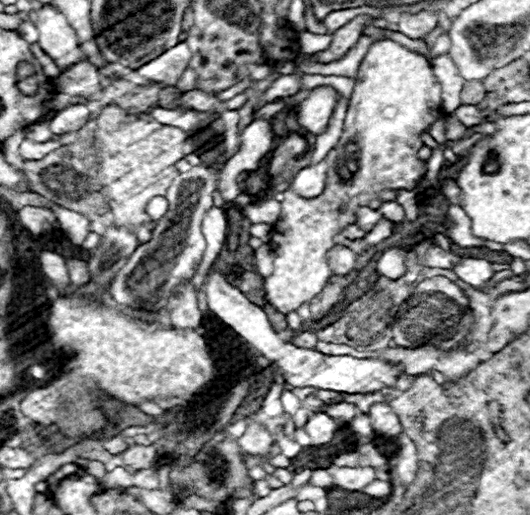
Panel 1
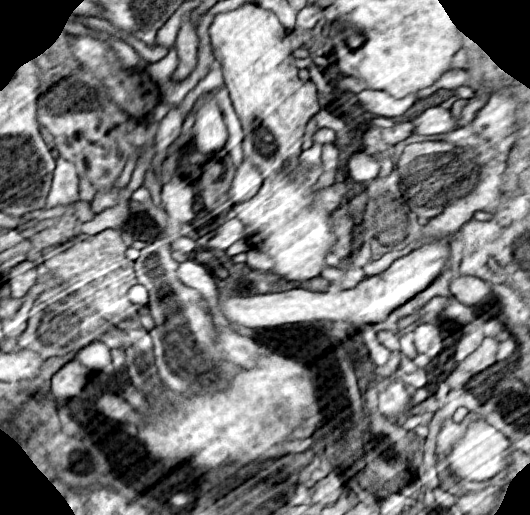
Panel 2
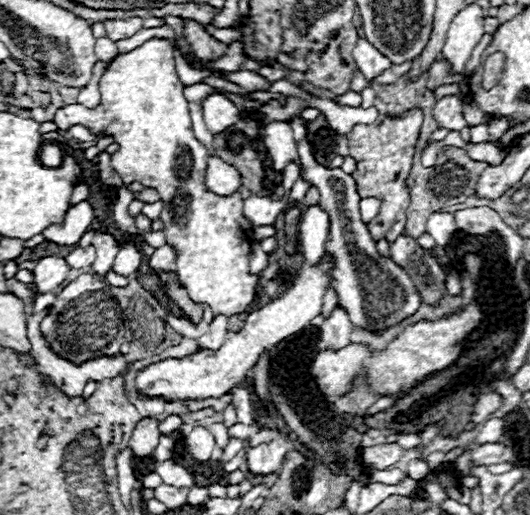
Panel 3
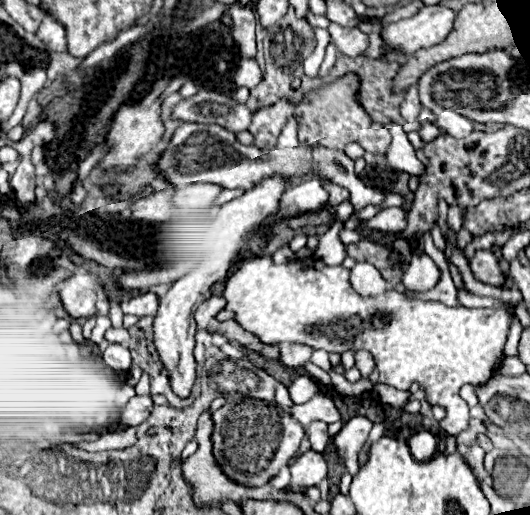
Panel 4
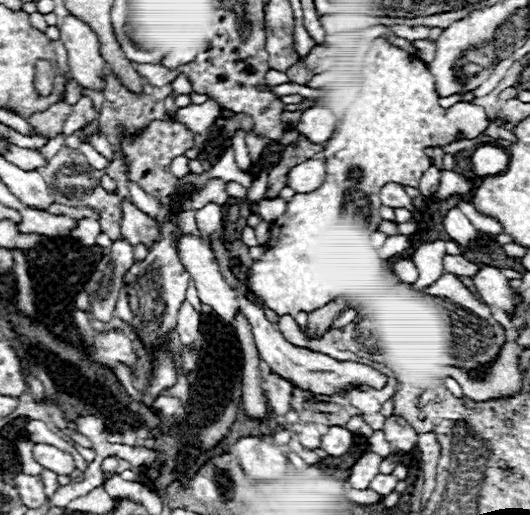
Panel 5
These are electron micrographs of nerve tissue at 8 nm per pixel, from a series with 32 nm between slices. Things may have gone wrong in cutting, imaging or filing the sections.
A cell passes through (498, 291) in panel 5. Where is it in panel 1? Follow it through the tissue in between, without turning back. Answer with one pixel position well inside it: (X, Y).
(476, 271)

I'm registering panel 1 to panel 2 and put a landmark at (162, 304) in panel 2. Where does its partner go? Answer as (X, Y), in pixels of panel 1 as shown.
(169, 232)

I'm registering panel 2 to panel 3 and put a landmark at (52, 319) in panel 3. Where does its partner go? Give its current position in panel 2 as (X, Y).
(464, 150)

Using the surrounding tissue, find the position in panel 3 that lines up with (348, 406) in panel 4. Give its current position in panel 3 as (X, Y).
(105, 221)

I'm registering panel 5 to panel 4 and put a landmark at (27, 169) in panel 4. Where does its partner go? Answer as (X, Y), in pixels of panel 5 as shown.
(127, 450)

